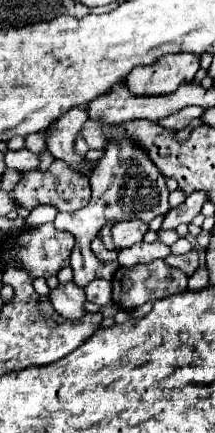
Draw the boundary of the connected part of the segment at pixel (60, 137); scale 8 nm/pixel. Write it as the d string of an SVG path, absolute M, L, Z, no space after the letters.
M73 107L69 113L59 117L51 129L45 131L45 145L53 157L63 159L69 167L83 171L83 157L79 157L73 149L75 137L81 133L83 123L87 121L87 107Z

